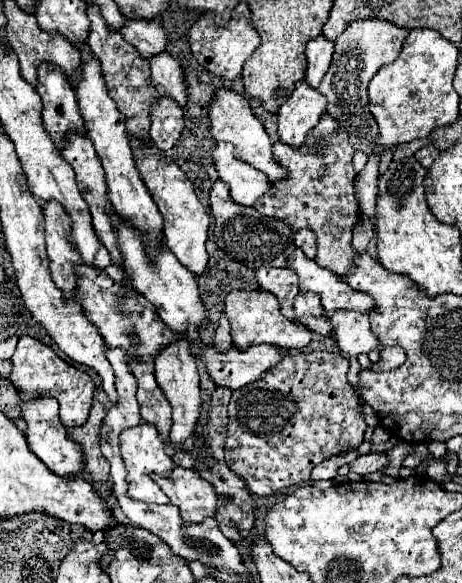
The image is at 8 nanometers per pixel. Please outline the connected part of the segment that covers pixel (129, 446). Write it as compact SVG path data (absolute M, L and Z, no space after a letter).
M139 424L135 428L125 430L121 434L121 456L127 468L127 484L129 484L127 494L133 500L141 500L141 502L169 504L169 498L161 492L161 488L151 478L151 474L169 476L169 472L173 472L175 468L175 462L165 454L165 442L159 438L157 428L153 428L153 424Z

